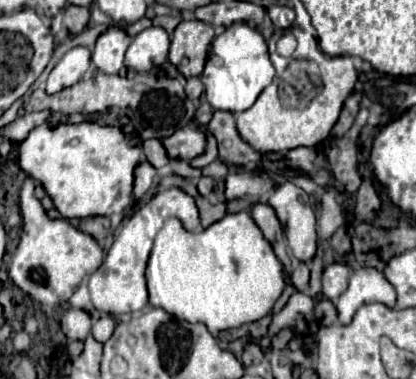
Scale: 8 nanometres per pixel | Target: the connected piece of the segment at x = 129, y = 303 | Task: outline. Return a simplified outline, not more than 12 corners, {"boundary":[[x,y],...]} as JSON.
{"boundary":[[157,190],[91,274],[103,314],[145,308],[145,262],[167,218],[199,228],[195,200]]}

